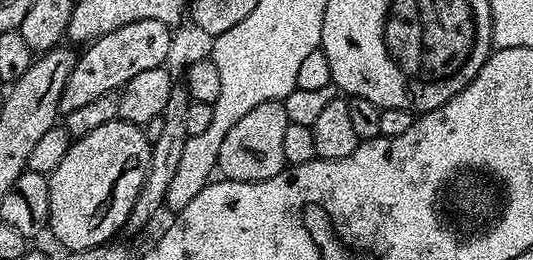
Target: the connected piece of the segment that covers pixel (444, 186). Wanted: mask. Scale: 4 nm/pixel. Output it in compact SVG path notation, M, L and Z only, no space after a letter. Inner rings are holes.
M465 164L465 168L457 168L453 176L441 180L433 208L437 208L437 220L441 220L445 232L453 232L457 240L477 240L477 236L489 236L489 232L501 224L501 216L509 212L509 184L505 184L505 176L489 172L489 168Z

